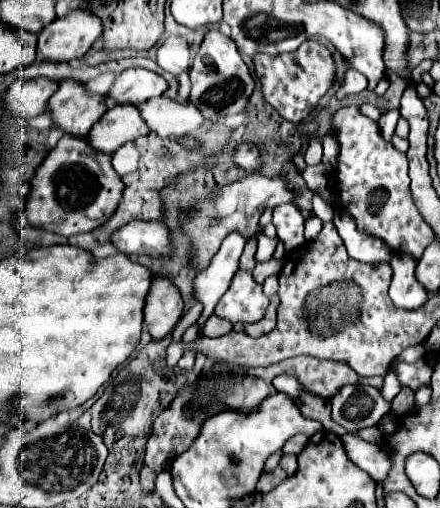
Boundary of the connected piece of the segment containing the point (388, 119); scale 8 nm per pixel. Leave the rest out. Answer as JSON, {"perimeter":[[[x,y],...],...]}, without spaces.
{"perimeter":[[[389,111],[389,113],[381,115],[381,119],[377,121],[377,123],[379,123],[381,137],[383,137],[385,141],[391,141],[391,137],[393,137],[393,133],[395,133],[395,125],[397,125],[397,119],[399,119],[399,117],[401,117],[401,115],[399,115],[397,111]]]}

